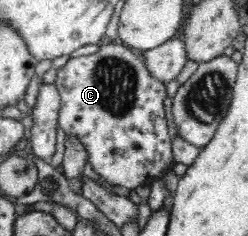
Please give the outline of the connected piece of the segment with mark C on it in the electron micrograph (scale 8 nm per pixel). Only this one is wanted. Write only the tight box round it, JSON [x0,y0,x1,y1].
[54,44,176,189]

